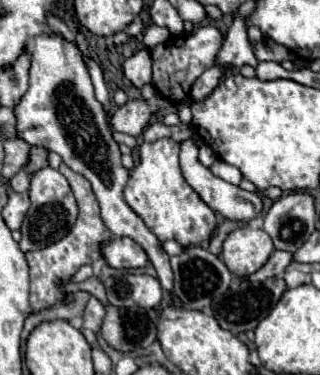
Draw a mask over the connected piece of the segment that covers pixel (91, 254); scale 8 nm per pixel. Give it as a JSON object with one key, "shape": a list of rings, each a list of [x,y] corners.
{"shape":[[[60,164],[58,168],[66,178],[68,182],[72,182],[72,192],[78,200],[78,208],[80,208],[80,214],[78,214],[78,220],[74,224],[74,228],[58,242],[42,248],[42,250],[34,250],[30,252],[30,278],[32,278],[32,286],[30,286],[30,306],[32,310],[42,310],[42,308],[50,308],[54,302],[62,300],[64,298],[64,292],[58,290],[56,282],[62,280],[62,282],[68,282],[70,276],[80,268],[80,266],[86,266],[86,264],[92,264],[94,260],[100,258],[98,254],[98,244],[100,242],[106,242],[112,238],[112,232],[106,228],[106,224],[100,220],[100,204],[90,188],[90,182],[84,178],[84,176],[78,176],[76,172],[72,172],[66,164]]]}

